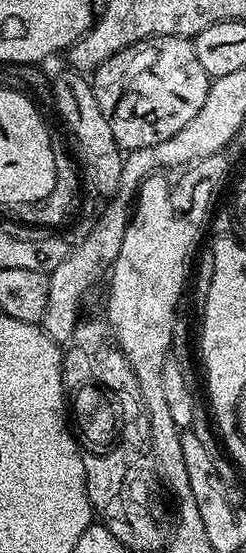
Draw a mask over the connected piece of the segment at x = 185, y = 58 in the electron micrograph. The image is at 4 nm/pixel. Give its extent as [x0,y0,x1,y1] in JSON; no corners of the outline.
[93,36,212,150]

